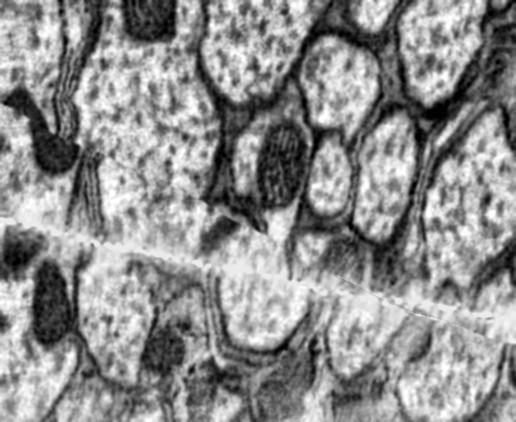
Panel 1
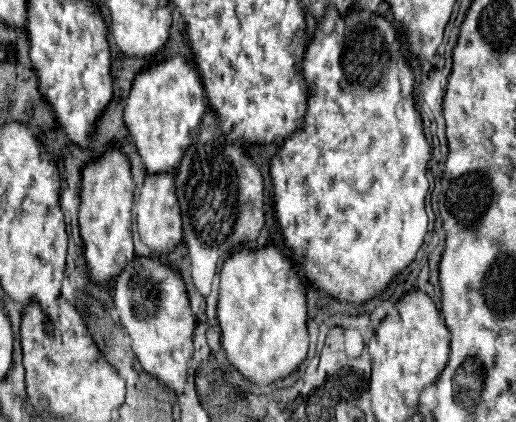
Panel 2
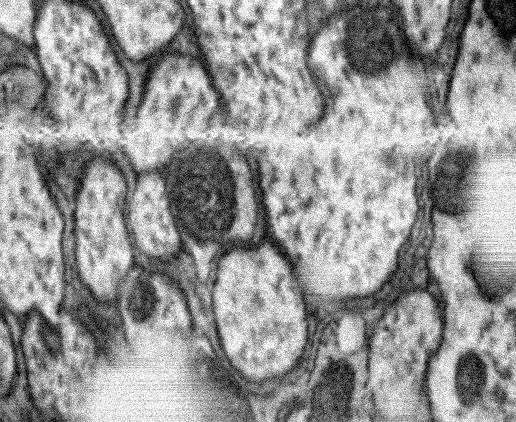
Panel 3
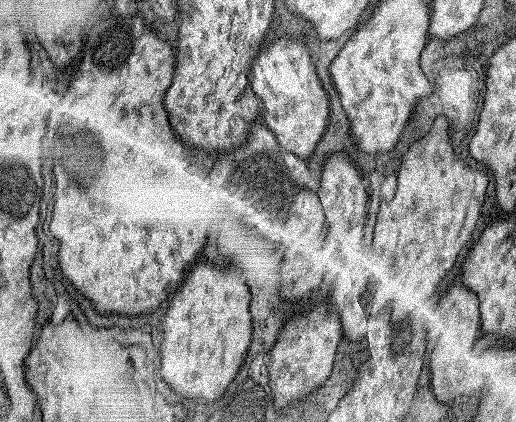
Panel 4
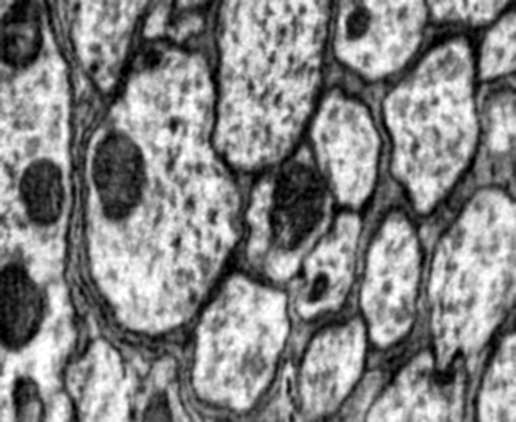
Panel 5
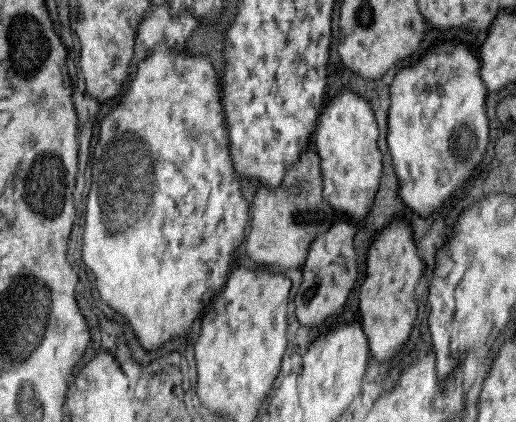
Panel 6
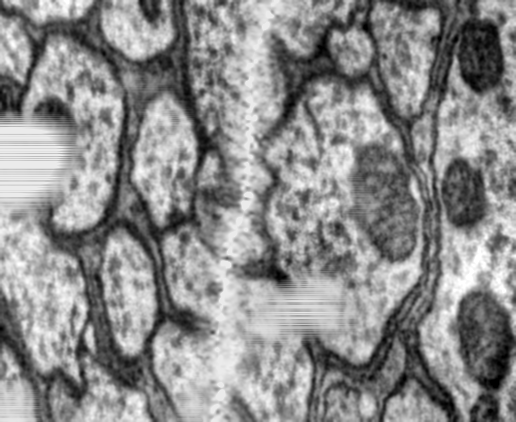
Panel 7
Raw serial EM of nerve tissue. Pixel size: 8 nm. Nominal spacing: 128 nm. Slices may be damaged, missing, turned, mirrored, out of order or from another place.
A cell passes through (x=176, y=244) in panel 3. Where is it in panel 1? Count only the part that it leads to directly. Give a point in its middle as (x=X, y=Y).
(x=328, y=189)

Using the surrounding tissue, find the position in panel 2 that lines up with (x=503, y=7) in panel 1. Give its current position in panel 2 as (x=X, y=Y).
(x=11, y=12)

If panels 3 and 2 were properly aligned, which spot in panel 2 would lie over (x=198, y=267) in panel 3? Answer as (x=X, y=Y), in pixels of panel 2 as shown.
(x=200, y=271)

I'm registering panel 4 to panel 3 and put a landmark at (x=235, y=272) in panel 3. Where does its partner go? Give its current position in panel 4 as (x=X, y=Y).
(x=228, y=289)

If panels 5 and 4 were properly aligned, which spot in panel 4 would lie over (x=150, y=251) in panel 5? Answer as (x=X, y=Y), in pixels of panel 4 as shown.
(x=123, y=243)

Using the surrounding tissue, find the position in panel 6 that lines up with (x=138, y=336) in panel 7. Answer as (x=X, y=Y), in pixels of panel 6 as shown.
(x=379, y=345)

